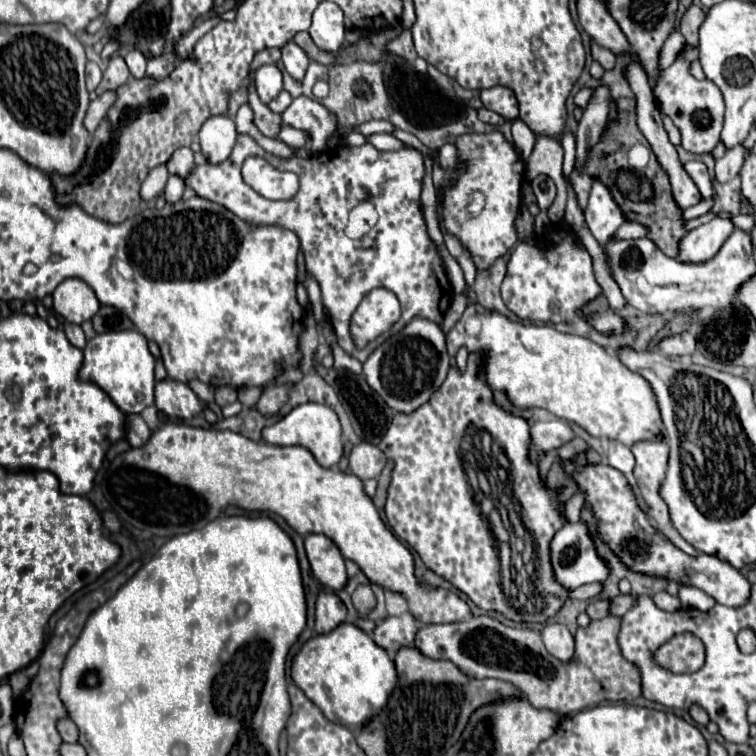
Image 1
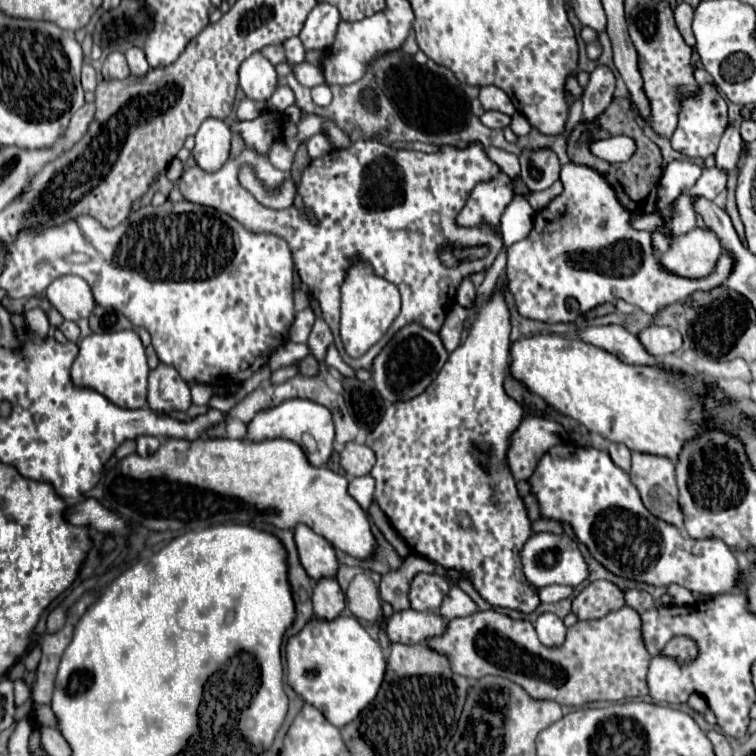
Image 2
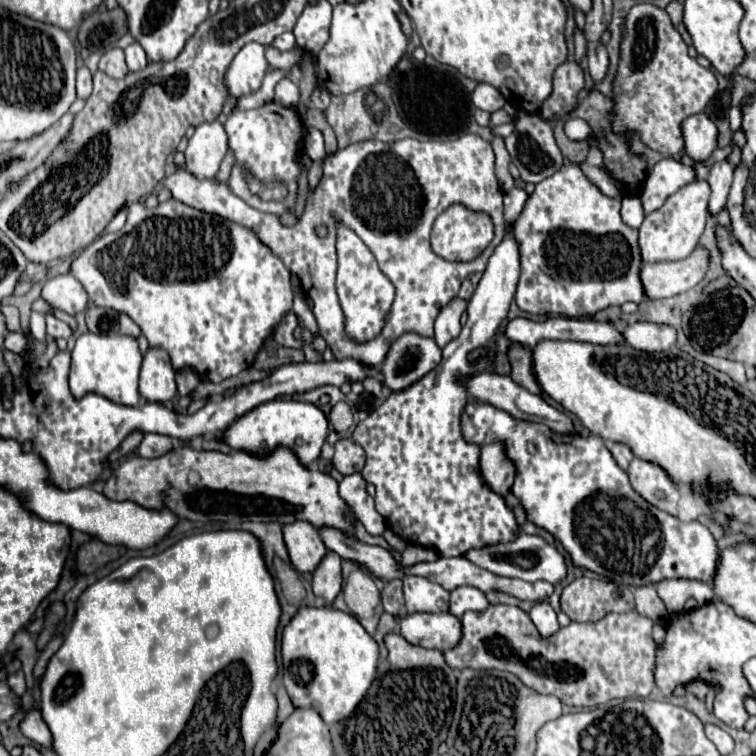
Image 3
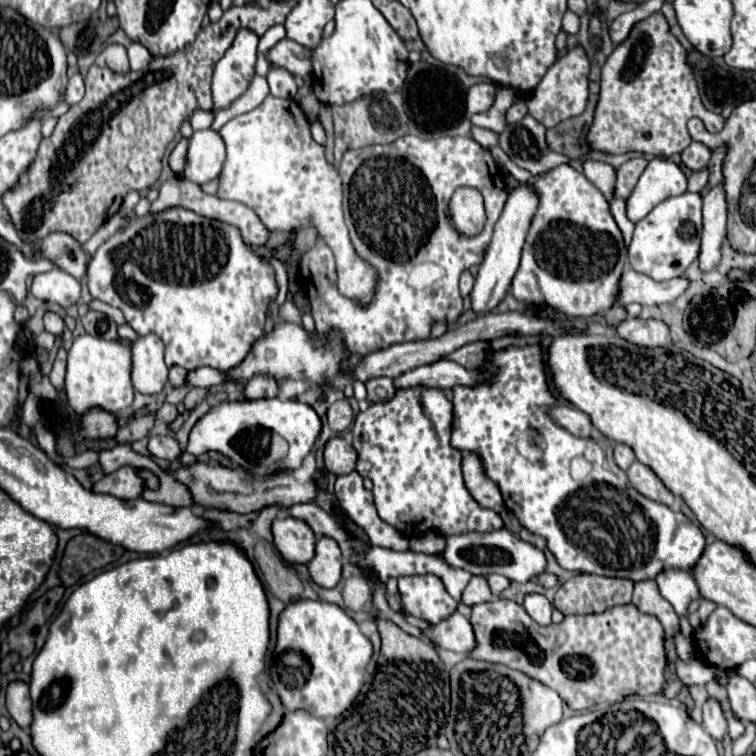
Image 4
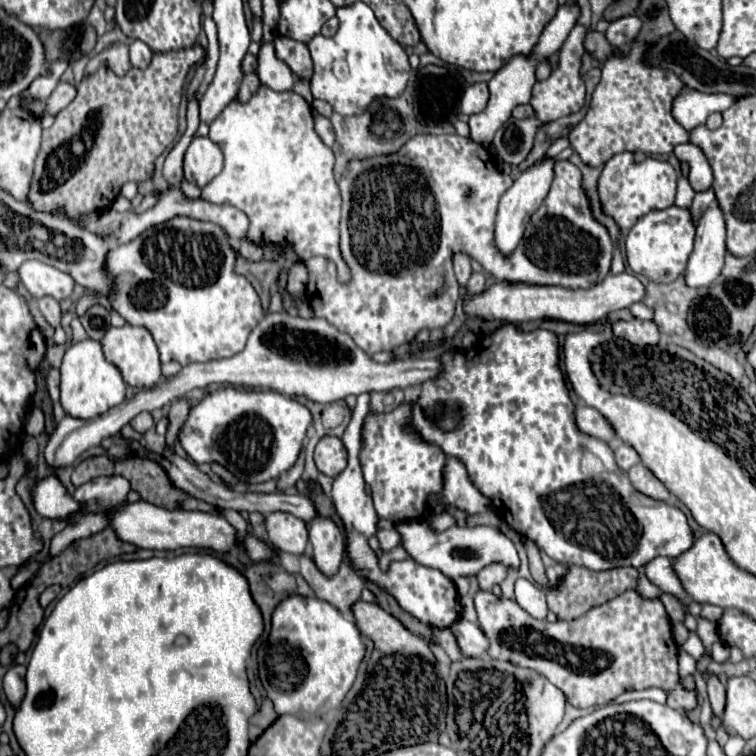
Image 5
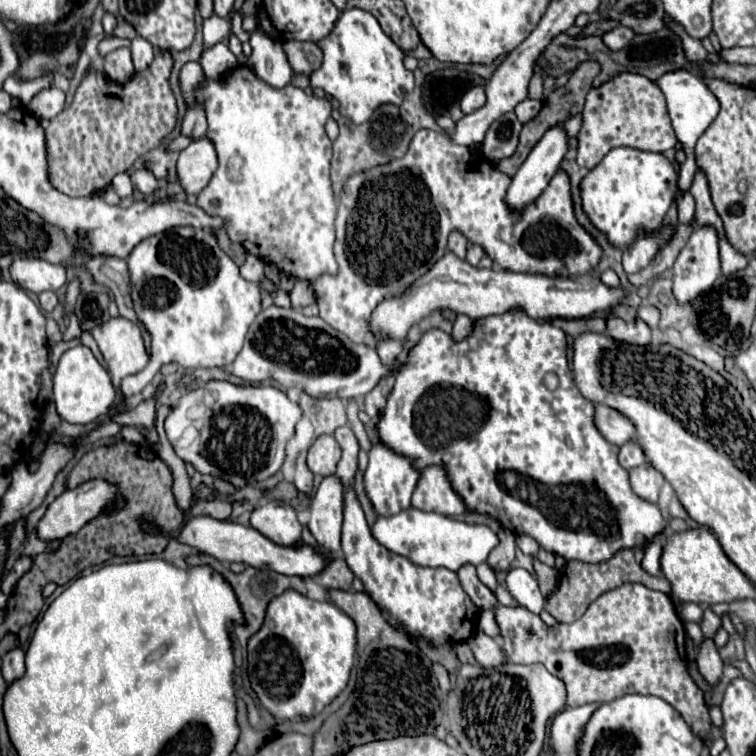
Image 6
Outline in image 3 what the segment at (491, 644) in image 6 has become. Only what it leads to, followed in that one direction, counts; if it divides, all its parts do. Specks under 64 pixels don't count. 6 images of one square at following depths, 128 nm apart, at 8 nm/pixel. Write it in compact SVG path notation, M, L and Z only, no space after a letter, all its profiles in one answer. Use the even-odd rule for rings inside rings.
M414 612L400 620L400 636L424 648L452 648L460 640L460 620L448 612Z

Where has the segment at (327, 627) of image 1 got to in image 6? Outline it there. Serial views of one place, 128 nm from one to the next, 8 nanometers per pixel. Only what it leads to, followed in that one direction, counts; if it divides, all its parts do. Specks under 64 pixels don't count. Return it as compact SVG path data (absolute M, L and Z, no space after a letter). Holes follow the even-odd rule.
M326 476L314 494L308 528L326 554L340 552L342 484L336 480L336 476Z

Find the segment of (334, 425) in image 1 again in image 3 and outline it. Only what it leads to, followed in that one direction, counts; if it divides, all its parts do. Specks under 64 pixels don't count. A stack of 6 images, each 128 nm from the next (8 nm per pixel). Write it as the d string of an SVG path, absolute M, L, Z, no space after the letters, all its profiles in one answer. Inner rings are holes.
M276 398L276 400L270 400L270 402L256 406L252 412L238 418L224 432L222 438L232 448L246 450L250 454L254 454L254 452L256 454L268 454L276 446L288 446L298 454L298 458L304 466L310 466L312 462L316 462L320 458L322 446L328 438L328 418L316 404ZM300 440L302 440L302 444L300 444Z

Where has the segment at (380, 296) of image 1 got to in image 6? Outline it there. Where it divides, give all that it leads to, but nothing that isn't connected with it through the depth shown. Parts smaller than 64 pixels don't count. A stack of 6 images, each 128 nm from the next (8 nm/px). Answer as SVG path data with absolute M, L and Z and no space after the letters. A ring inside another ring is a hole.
M188 62L180 72L180 84L186 104L196 106L204 102L206 106L206 138L216 146L220 162L210 184L198 194L198 206L208 214L216 214L228 220L226 232L232 242L242 244L250 254L276 264L286 274L294 274L302 280L314 280L324 272L332 276L338 274L338 264L332 252L334 220L338 212L330 184L332 142L328 142L328 136L324 132L324 124L331 117L330 102L306 96L302 88L296 88L292 84L280 90L272 88L264 84L248 66L236 66L230 74L220 82L206 82L202 86L204 76L198 62Z

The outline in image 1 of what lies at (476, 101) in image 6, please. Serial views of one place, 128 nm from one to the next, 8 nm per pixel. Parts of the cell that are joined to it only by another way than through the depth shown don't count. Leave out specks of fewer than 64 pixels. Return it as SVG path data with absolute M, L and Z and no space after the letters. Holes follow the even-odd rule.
M494 86L494 88L482 90L480 98L482 98L484 108L498 112L502 118L506 118L506 120L518 118L518 100L510 88Z

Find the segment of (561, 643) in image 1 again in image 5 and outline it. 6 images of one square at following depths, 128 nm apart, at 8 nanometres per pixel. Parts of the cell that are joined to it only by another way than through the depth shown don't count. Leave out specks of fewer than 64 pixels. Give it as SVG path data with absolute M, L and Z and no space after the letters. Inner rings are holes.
M524 578L516 582L516 602L536 620L544 620L548 614L546 592Z

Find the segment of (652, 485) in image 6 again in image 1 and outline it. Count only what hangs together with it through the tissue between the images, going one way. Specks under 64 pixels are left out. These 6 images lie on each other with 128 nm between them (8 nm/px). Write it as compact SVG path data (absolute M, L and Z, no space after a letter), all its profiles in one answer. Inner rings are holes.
M658 434L652 440L640 440L632 446L632 454L636 458L636 468L634 468L634 478L640 486L640 492L650 508L652 520L660 524L660 532L670 538L682 552L690 556L698 556L698 552L680 538L680 534L668 524L668 510L666 504L658 496L658 488L664 480L666 472L666 460L668 460L668 444L664 440L664 434Z

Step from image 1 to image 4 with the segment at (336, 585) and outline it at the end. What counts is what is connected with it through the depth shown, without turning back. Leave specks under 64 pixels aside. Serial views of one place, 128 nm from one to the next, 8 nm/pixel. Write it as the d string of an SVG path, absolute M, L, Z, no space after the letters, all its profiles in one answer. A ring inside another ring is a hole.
M276 518L272 524L274 544L288 564L308 564L316 556L316 536L298 518Z

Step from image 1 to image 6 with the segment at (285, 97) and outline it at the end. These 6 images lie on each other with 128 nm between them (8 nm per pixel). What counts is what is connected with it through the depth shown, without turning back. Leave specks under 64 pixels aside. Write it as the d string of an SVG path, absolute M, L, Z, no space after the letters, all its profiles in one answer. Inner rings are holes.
M254 30L250 34L252 56L248 58L248 68L272 88L284 88L292 80L292 68L284 56L282 44L266 36L264 30Z

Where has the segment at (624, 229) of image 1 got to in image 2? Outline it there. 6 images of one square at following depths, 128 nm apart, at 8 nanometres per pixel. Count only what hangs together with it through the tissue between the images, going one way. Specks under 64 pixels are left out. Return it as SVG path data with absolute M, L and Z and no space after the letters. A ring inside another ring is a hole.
M644 214L640 218L632 218L632 226L636 230L646 230L650 234L666 232L666 226L662 222L658 222L658 214Z

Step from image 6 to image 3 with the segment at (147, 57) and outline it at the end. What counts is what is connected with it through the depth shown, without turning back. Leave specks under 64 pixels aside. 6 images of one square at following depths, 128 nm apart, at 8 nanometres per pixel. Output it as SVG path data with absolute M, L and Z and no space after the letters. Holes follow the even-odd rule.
M138 42L130 44L124 52L126 52L126 64L128 64L128 70L130 70L130 72L142 70L142 68L148 64L146 52L144 52L144 48L142 48Z

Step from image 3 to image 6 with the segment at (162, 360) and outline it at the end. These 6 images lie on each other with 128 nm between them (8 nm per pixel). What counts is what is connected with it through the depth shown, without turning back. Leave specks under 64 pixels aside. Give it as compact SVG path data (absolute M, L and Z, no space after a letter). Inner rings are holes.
M122 316L110 318L108 324L94 328L92 336L98 342L116 388L120 388L120 382L126 376L142 372L150 362L142 328Z

